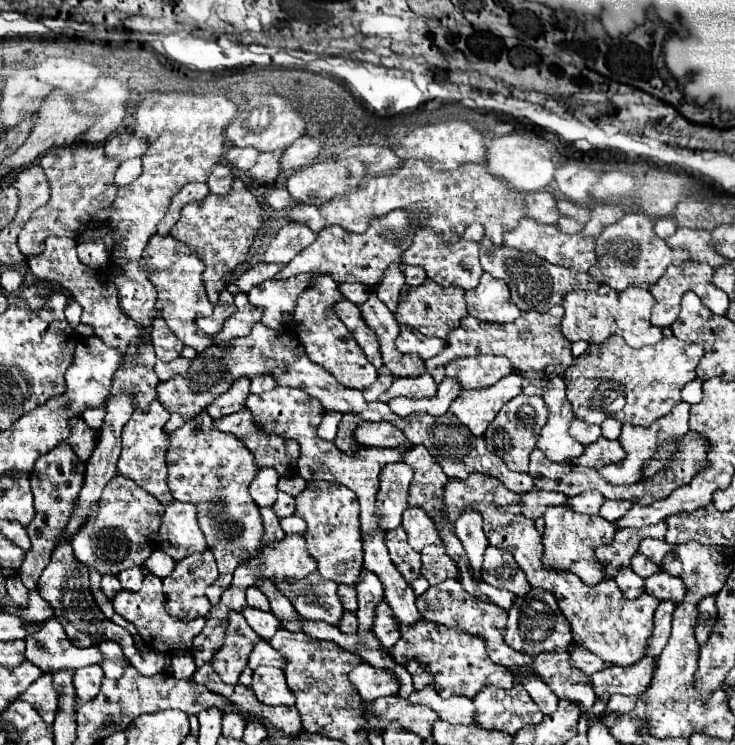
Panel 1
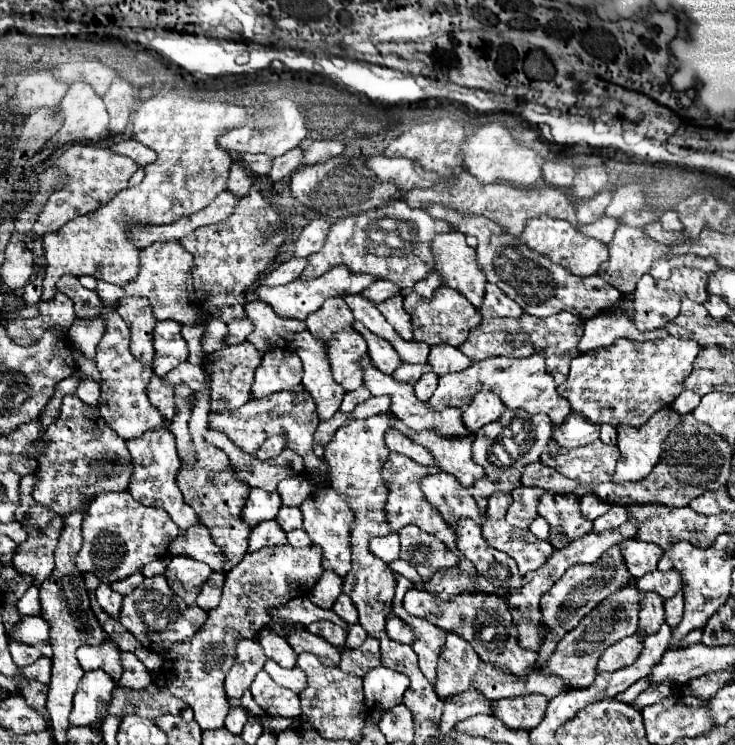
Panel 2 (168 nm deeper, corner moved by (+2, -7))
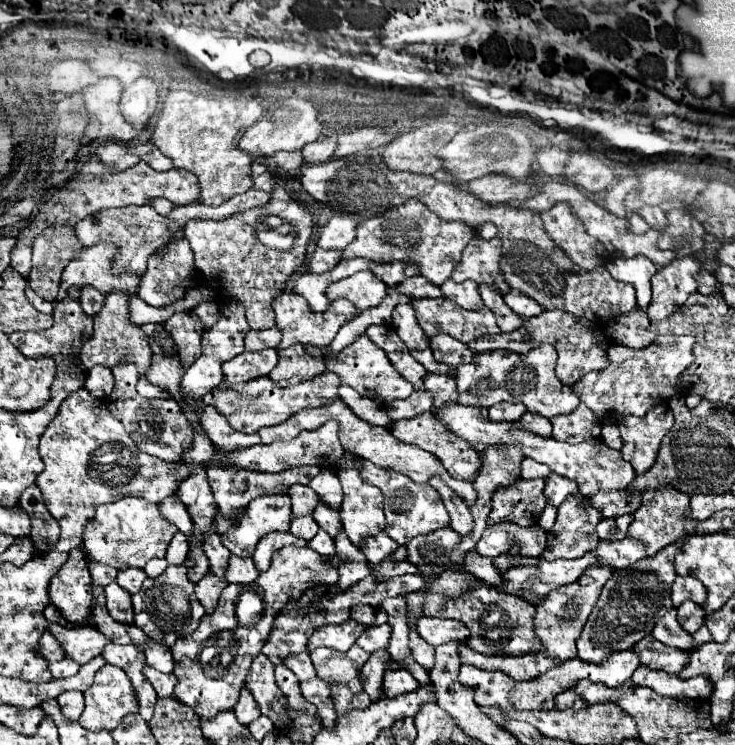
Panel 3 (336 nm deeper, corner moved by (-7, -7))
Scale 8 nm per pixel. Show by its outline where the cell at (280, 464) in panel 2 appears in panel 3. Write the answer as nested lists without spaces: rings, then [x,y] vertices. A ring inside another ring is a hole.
[[[229,467],[221,469],[207,469],[207,479],[211,485],[211,491],[215,495],[217,507],[225,519],[231,519],[237,515],[239,509],[245,509],[247,503],[259,495],[285,495],[291,485],[309,485],[309,481],[319,473],[319,467],[289,467],[289,471],[281,471],[277,475],[261,475],[255,471],[229,471]]]

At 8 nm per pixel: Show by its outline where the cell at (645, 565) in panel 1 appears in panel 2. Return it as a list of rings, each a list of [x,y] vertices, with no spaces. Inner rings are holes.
[[[652,571],[636,579],[636,587],[640,591],[656,591],[662,597],[672,597],[682,589],[682,579],[678,571]]]

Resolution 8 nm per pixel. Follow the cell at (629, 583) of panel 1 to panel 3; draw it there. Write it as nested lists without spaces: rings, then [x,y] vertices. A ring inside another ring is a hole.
[[[669,609],[663,619],[655,625],[653,629],[653,637],[669,647],[675,647],[675,649],[681,649],[681,651],[695,651],[695,643],[693,643],[693,637],[679,625],[677,621],[677,611],[675,609]]]

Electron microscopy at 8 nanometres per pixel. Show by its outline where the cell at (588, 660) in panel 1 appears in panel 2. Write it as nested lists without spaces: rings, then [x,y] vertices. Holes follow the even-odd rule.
[[[626,637],[614,645],[610,645],[604,655],[598,659],[596,663],[596,673],[612,673],[612,671],[618,671],[620,667],[632,663],[632,659],[636,659],[636,655],[640,655],[640,647],[642,643],[636,643],[636,639],[632,637]]]

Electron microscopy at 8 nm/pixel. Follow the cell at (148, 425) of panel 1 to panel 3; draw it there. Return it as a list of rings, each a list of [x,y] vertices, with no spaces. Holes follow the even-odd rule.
[[[213,533],[211,537],[205,539],[203,543],[203,549],[205,549],[205,555],[209,559],[209,565],[211,565],[211,573],[217,575],[219,579],[223,579],[225,575],[225,569],[227,569],[227,561],[229,561],[229,549],[225,549],[221,545],[221,539],[217,533]]]

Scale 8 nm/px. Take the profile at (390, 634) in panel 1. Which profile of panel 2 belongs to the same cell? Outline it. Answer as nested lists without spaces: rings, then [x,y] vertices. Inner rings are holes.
[[[390,613],[386,619],[386,633],[396,643],[408,643],[410,645],[410,641],[412,641],[412,633],[408,631],[408,625],[402,619],[398,619],[394,613]]]

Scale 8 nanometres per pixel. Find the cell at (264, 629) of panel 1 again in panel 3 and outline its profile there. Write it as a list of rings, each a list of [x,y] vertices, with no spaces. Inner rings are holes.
[[[301,653],[301,655],[293,655],[285,661],[285,665],[297,675],[299,681],[307,681],[307,679],[313,679],[315,677],[315,667],[311,663],[311,657],[309,653]]]

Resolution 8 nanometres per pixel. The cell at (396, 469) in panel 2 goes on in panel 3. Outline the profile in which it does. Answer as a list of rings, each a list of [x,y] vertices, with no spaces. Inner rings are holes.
[[[369,461],[361,463],[359,473],[361,473],[361,479],[365,479],[367,483],[373,483],[375,487],[379,487],[383,491],[383,495],[385,495],[383,511],[385,511],[385,517],[387,517],[385,533],[393,541],[397,541],[399,545],[407,545],[417,535],[425,535],[425,533],[431,533],[435,529],[449,525],[449,513],[445,511],[441,497],[437,495],[437,491],[433,491],[433,487],[415,483],[407,475],[401,475],[397,471],[375,467]]]

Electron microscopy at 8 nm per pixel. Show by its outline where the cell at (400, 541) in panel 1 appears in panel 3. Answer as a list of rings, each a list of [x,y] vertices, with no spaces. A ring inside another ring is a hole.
[[[381,531],[379,535],[365,537],[361,551],[363,551],[363,555],[367,557],[369,563],[377,565],[377,563],[381,563],[385,557],[393,555],[397,547],[399,547],[399,545],[393,543],[393,539],[389,539],[389,535],[385,535],[385,533]]]

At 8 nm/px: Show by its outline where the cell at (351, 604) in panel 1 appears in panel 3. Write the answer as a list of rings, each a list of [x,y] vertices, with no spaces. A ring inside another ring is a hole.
[[[353,605],[351,607],[351,617],[355,621],[361,621],[367,627],[371,627],[375,623],[375,613],[377,613],[377,609],[373,609],[371,605]]]

